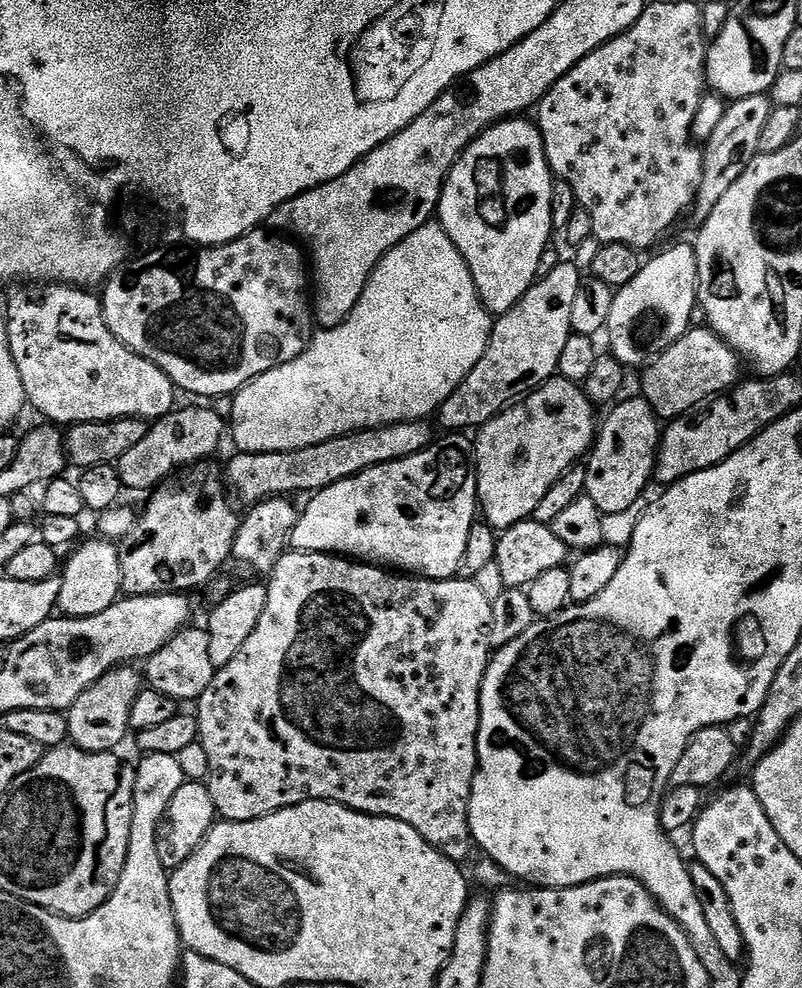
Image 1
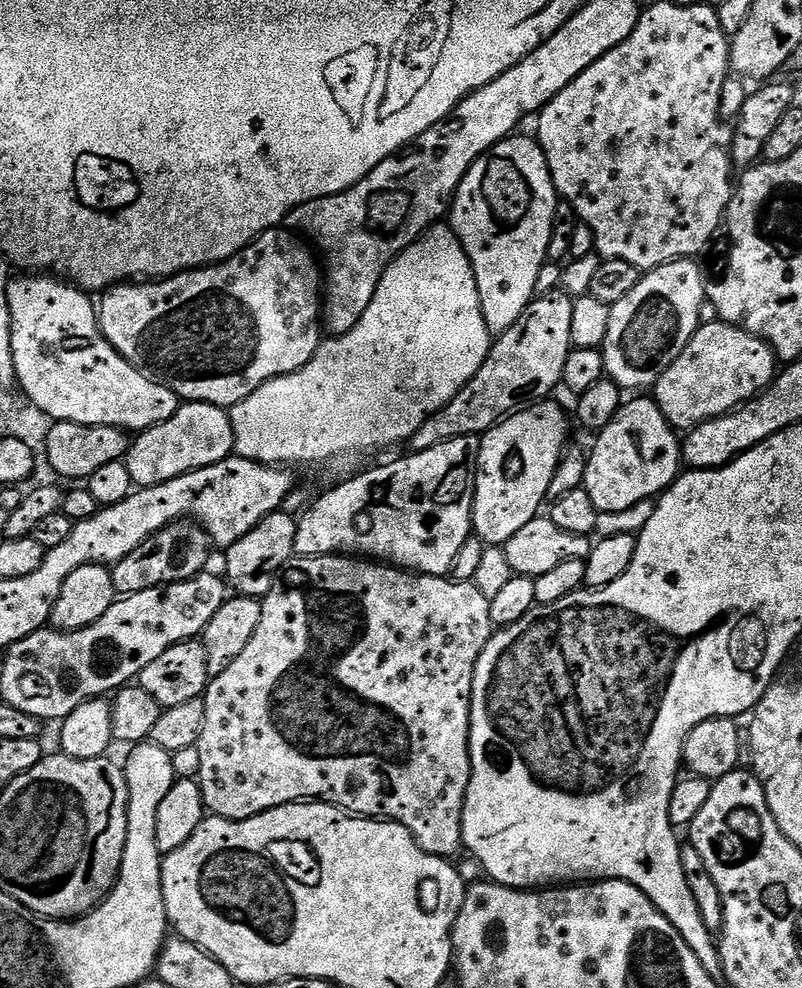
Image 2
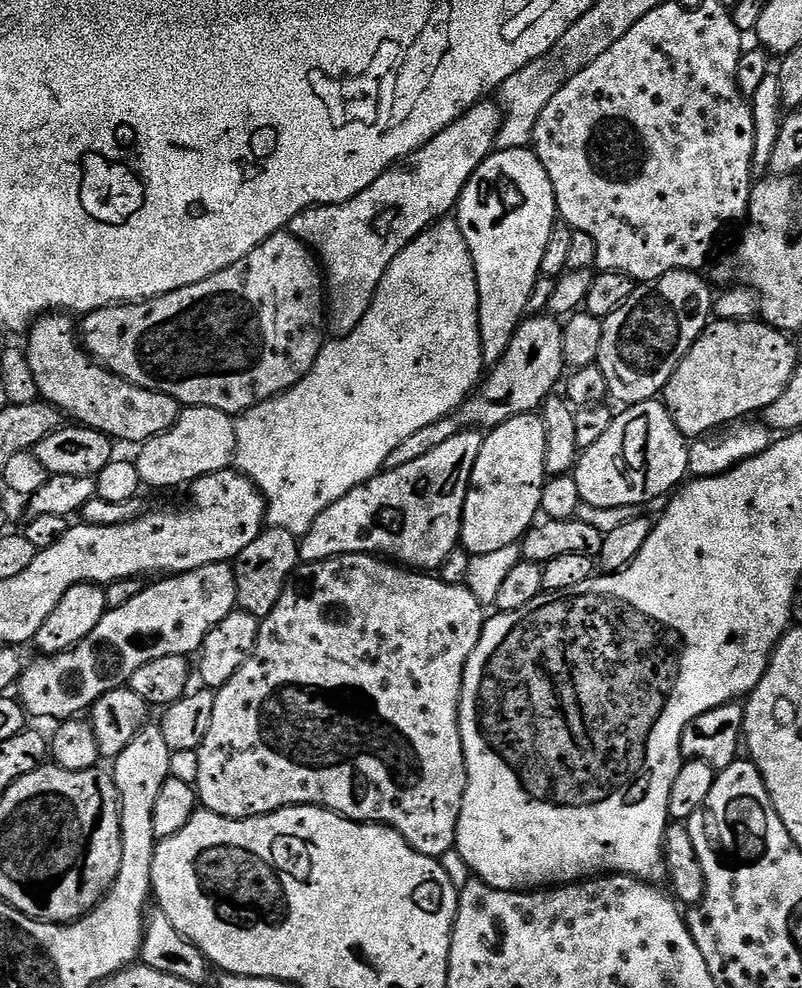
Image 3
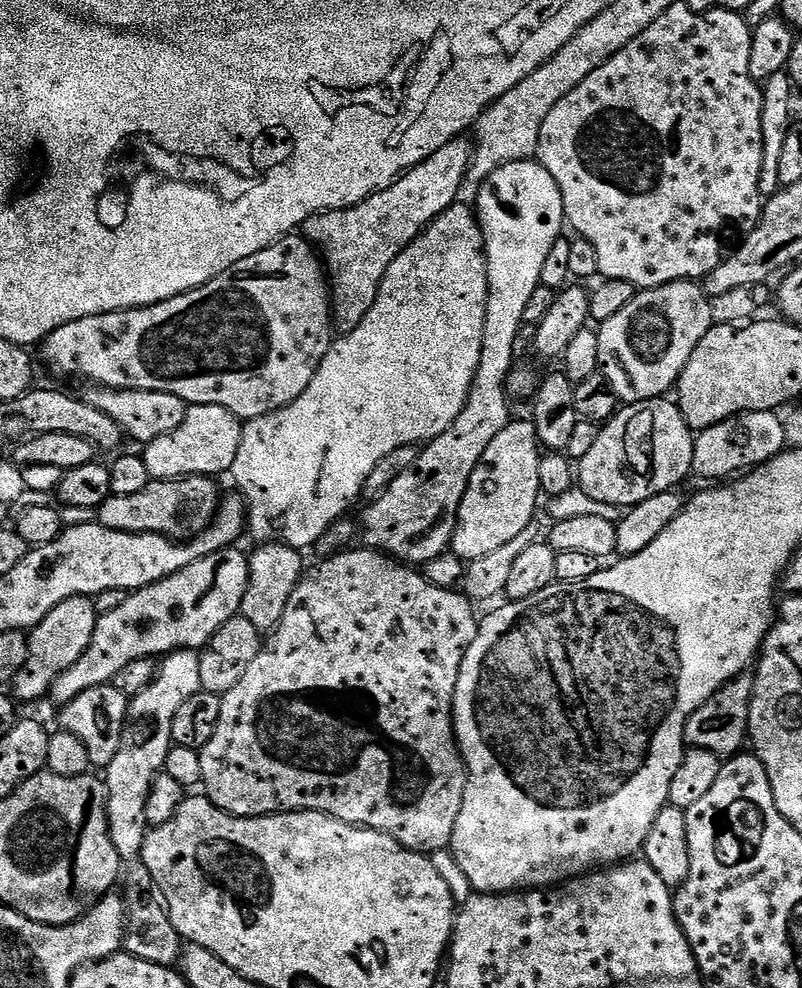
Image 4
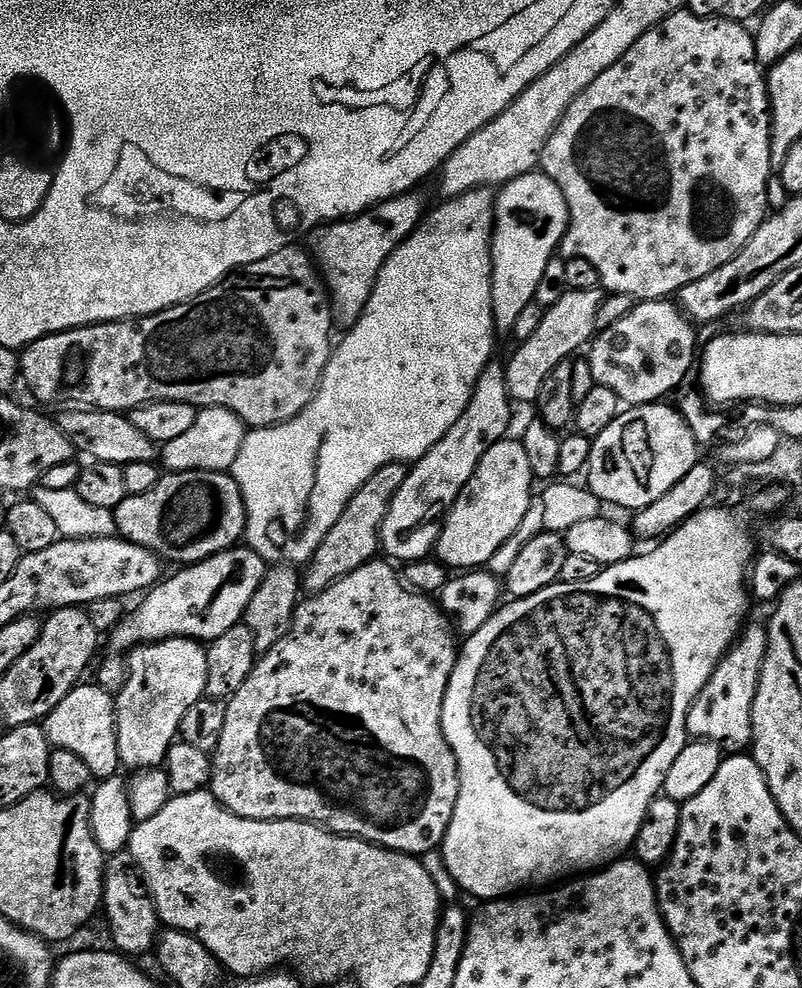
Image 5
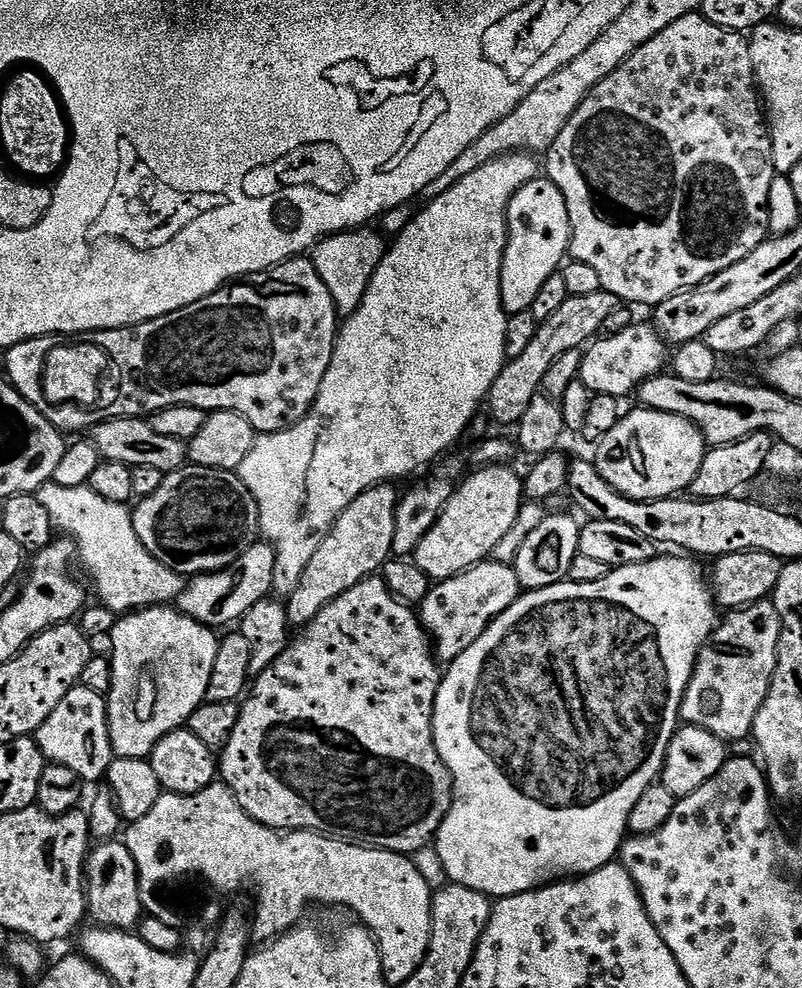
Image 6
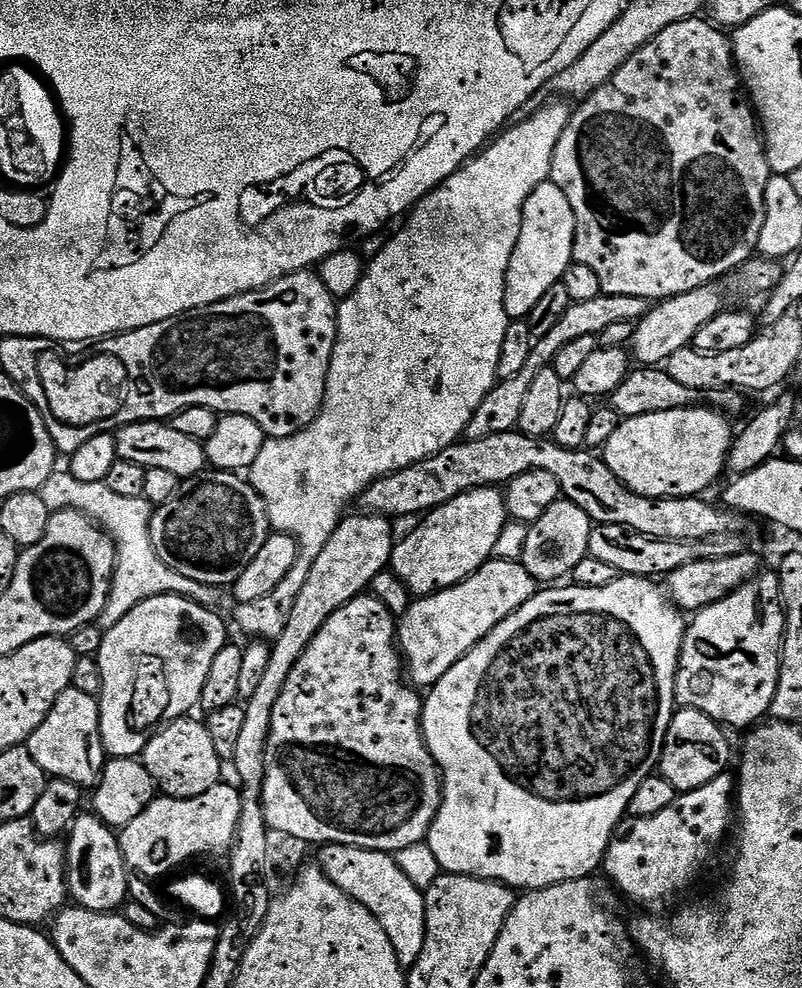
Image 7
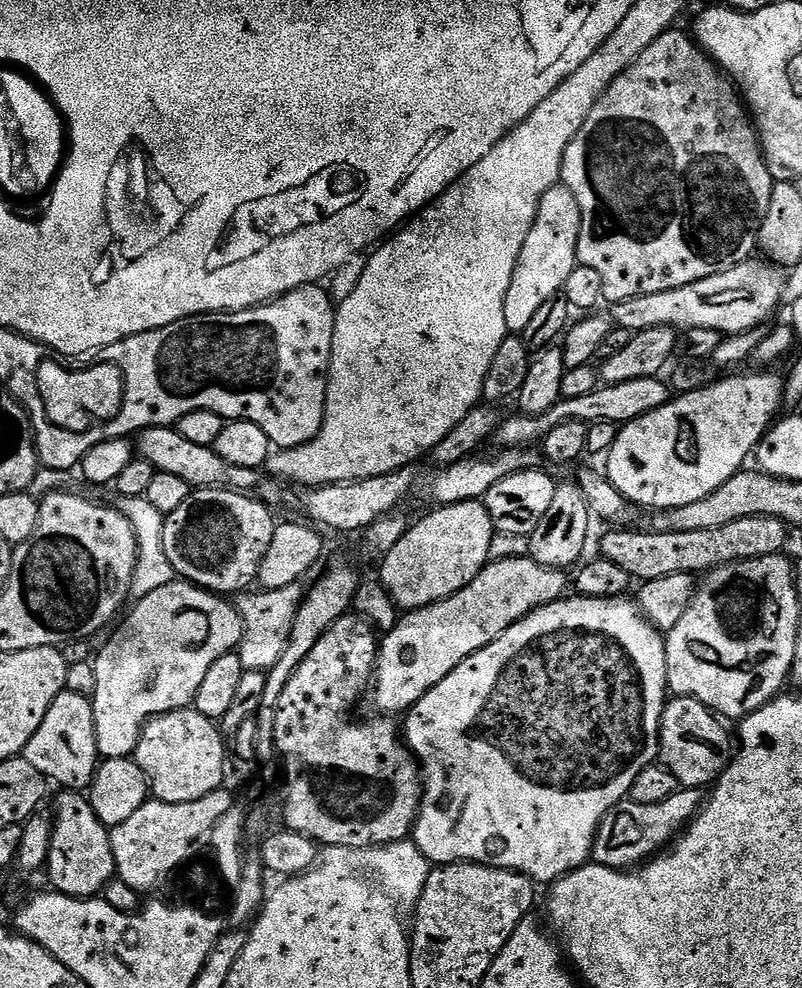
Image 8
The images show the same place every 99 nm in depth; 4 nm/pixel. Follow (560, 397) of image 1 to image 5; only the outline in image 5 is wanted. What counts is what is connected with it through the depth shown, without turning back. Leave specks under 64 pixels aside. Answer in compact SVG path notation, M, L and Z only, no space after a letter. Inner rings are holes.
M505 438L490 446L486 454L478 462L478 470L466 482L462 494L454 502L454 506L448 511L448 517L444 520L444 529L438 538L434 549L435 559L442 561L449 570L480 570L485 567L497 554L502 545L515 534L522 520L526 518L526 512L530 509L534 495L534 477L530 470L530 458L526 455L526 446L519 439Z

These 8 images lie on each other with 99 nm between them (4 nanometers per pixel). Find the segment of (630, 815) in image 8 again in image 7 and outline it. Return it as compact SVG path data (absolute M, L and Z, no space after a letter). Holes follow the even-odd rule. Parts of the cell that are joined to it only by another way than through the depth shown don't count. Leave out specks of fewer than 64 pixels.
M725 774L719 776L718 778L714 778L714 782L706 782L706 786L698 786L698 790L694 790L693 792L686 792L680 795L677 795L676 801L670 806L666 806L666 810L662 810L658 814L654 814L653 816L647 816L646 818L625 818L620 821L620 824L614 830L614 834L610 838L610 846L606 850L606 854L604 855L604 862L602 865L602 872L605 877L615 887L618 889L620 887L619 895L621 897L629 896L630 899L633 900L636 904L641 904L641 909L644 910L656 910L652 908L660 908L664 904L664 896L680 896L684 891L687 890L688 887L691 886L692 880L696 880L700 875L704 872L704 867L707 866L708 863L712 860L712 855L715 854L716 851L720 848L720 843L724 840L724 835L728 832L728 827L733 827L734 824L734 797L736 794L736 789L738 787L737 781L735 779L731 780L731 775Z

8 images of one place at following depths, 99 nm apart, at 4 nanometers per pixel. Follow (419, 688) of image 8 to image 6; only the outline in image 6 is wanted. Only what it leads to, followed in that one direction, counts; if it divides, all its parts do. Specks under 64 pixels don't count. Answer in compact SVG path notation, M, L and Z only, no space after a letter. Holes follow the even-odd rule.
M492 558L467 568L454 578L433 583L418 606L418 615L420 623L428 631L437 661L451 662L470 650L470 646L474 646L474 642L478 642L480 635L488 629L488 623L505 612L521 594L515 567L499 564Z

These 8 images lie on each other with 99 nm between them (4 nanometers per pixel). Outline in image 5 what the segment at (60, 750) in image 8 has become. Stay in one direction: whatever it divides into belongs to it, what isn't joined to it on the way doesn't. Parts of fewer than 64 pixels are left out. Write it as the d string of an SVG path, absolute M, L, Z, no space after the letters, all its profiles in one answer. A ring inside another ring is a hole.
M81 682L54 706L54 710L43 720L42 727L49 745L53 749L70 750L70 754L78 754L86 766L90 766L90 774L97 781L109 780L121 771L122 765L118 754L118 738L116 737L116 701L106 690L102 690L94 682Z

